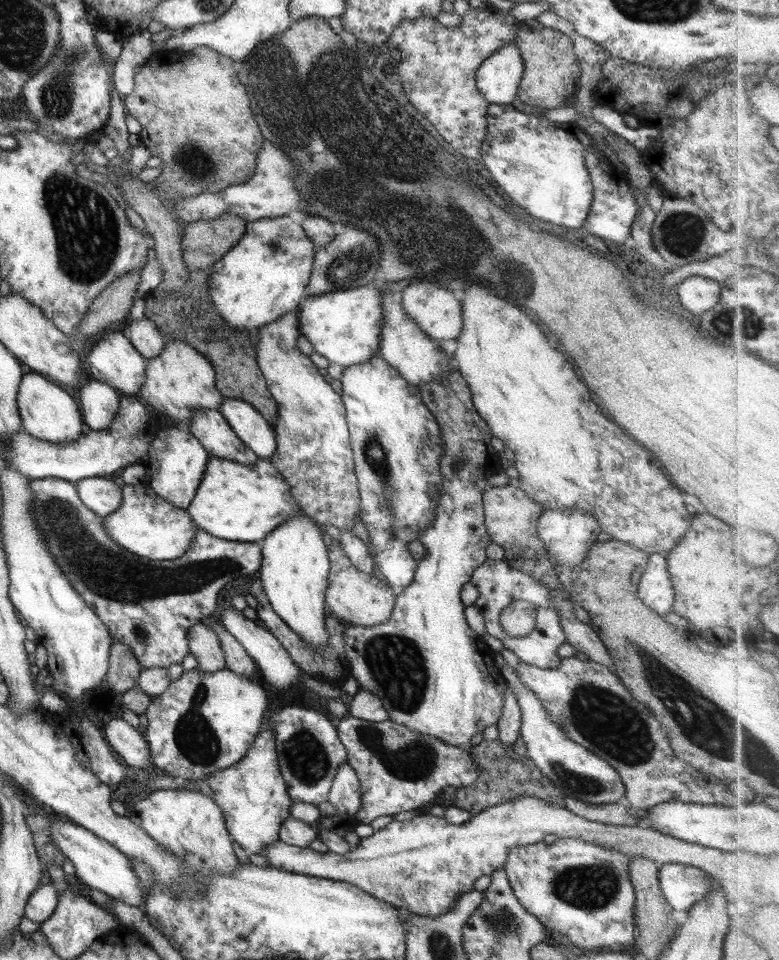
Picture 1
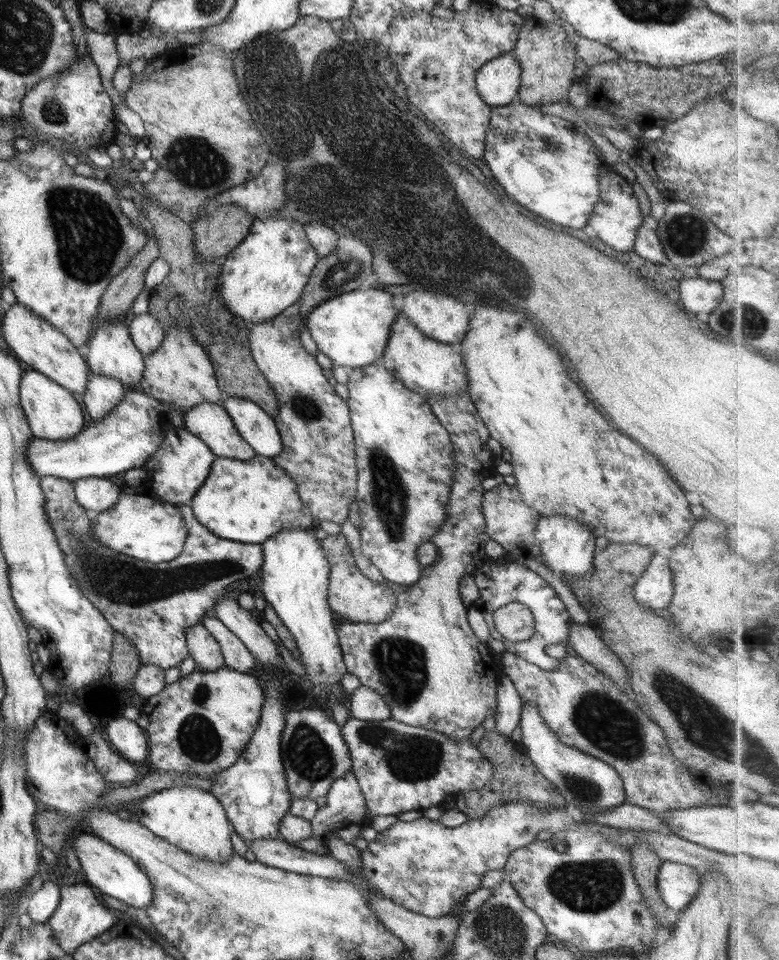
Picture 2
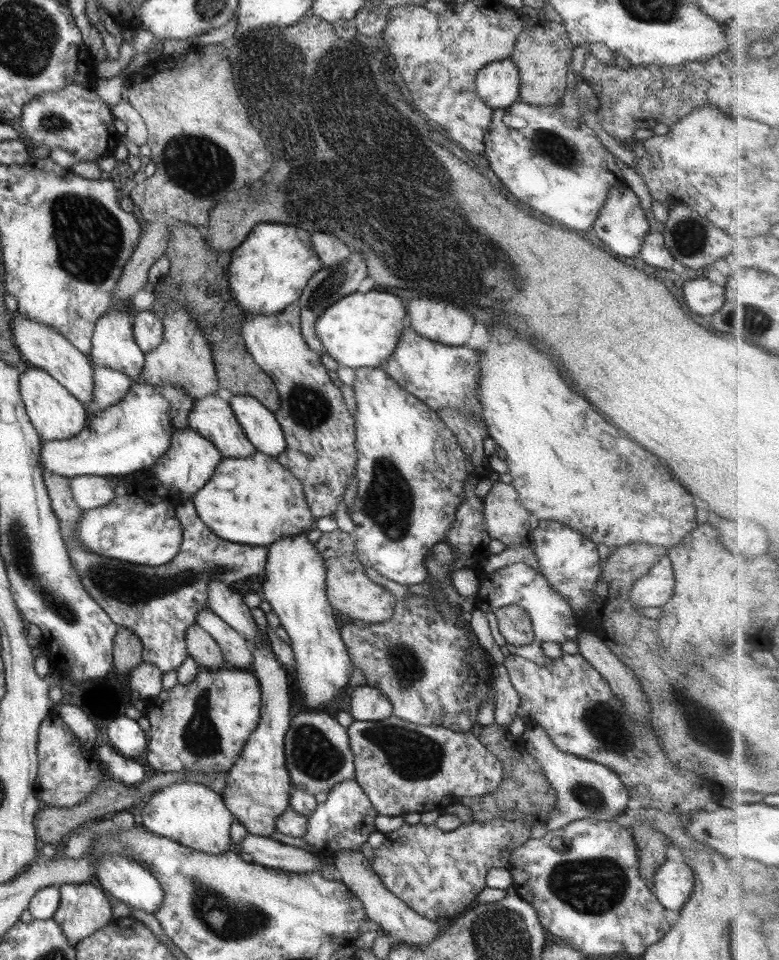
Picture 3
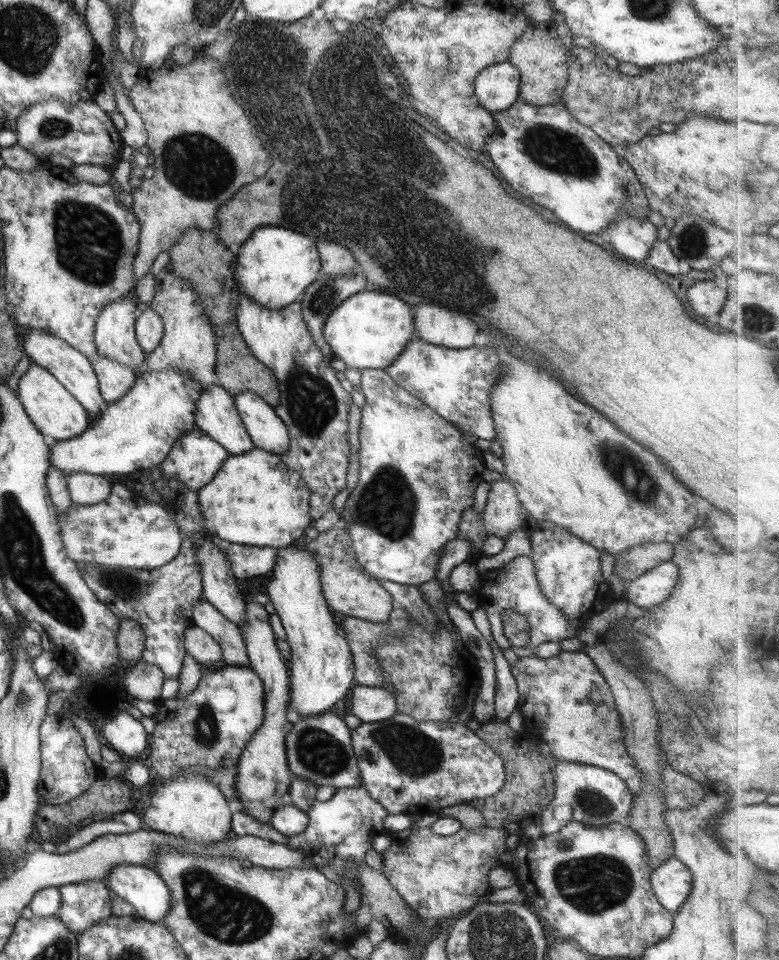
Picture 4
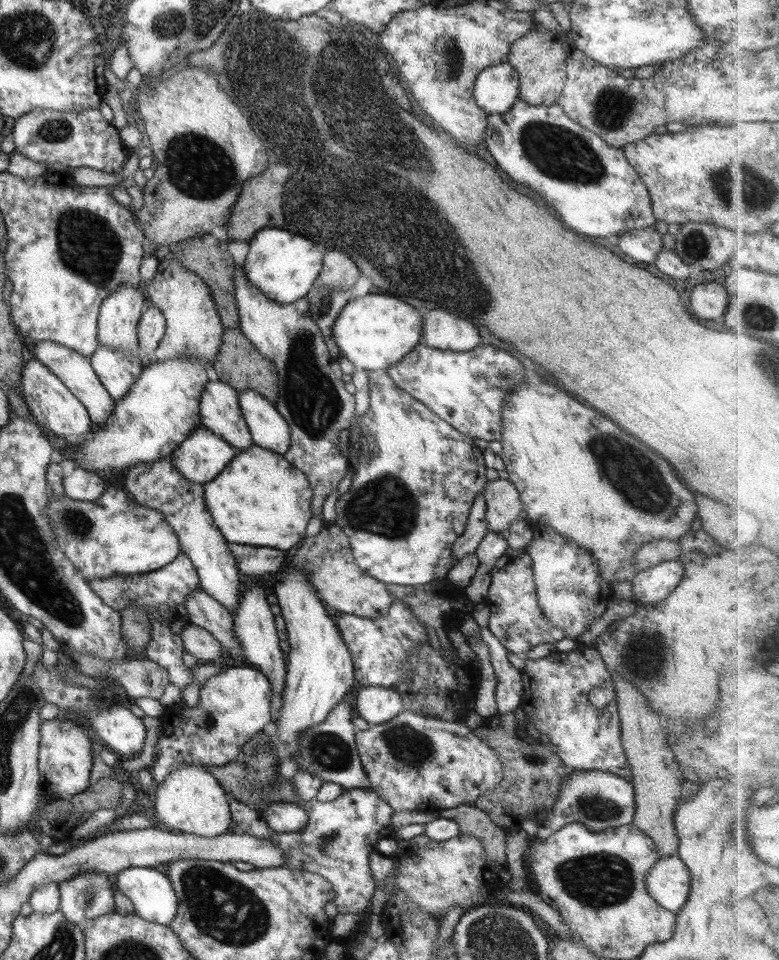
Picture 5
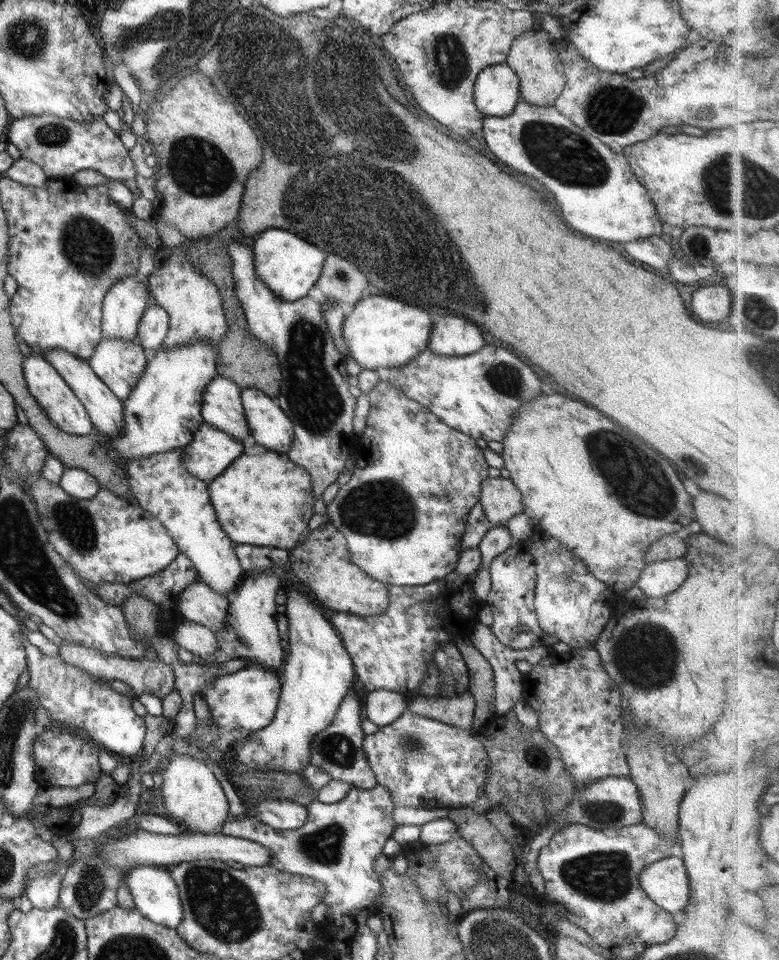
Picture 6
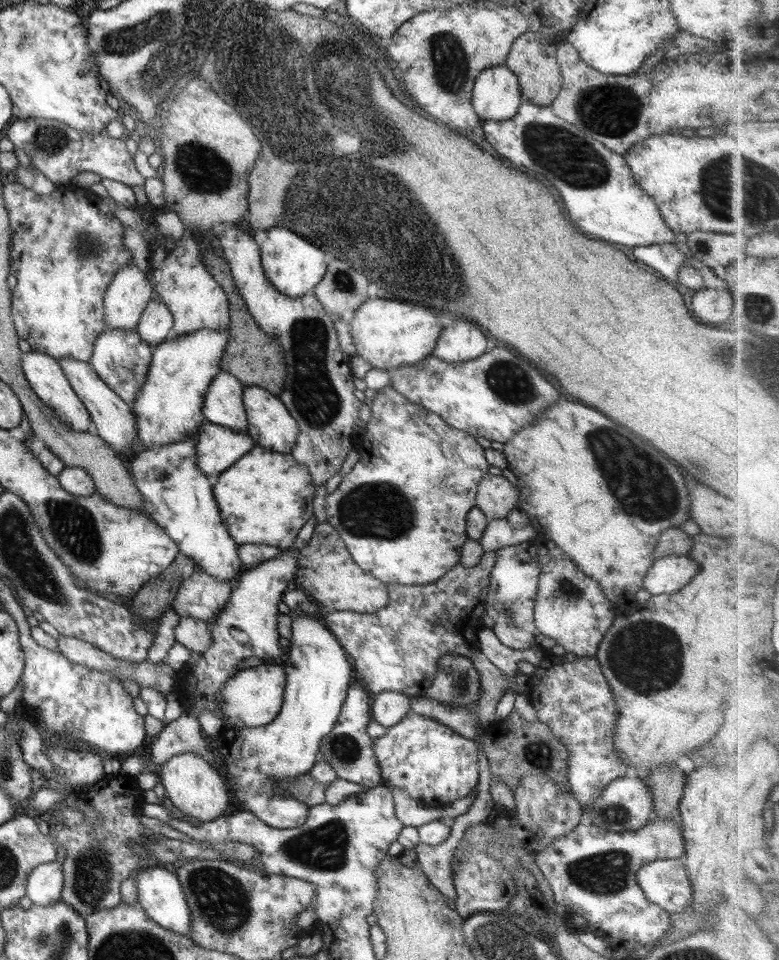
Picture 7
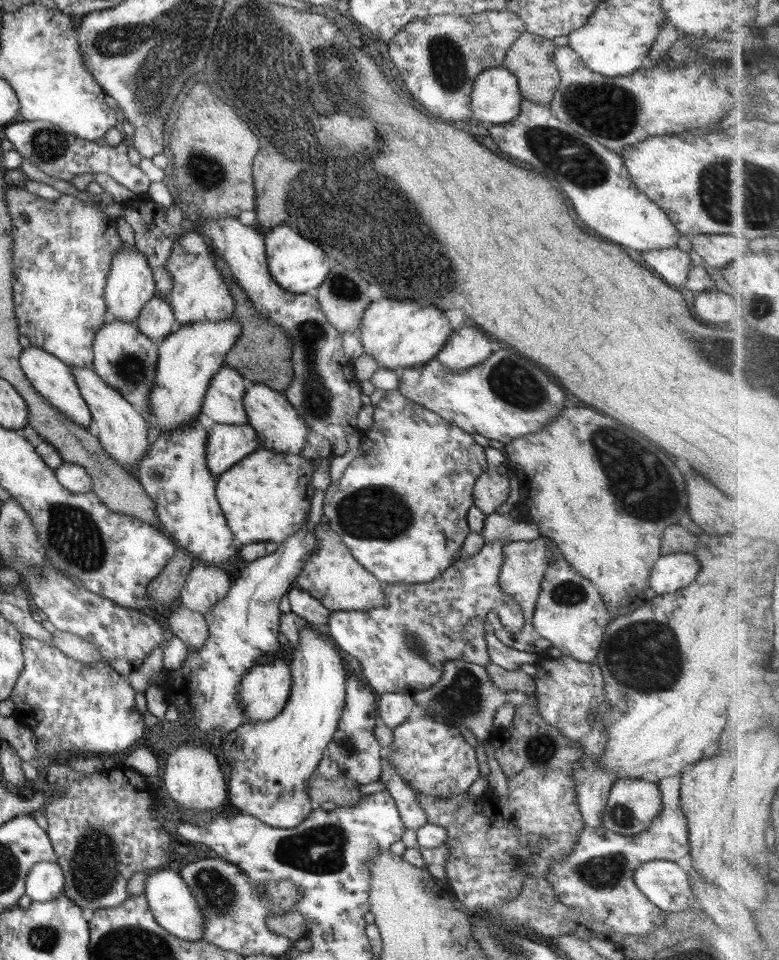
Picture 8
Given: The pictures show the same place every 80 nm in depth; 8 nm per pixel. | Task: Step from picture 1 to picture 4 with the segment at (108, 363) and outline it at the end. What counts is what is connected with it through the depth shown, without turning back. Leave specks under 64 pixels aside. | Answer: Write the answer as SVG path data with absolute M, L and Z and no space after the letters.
M129 292L105 306L94 325L97 354L107 356L132 370L137 370L146 358L135 335L137 304L136 295Z

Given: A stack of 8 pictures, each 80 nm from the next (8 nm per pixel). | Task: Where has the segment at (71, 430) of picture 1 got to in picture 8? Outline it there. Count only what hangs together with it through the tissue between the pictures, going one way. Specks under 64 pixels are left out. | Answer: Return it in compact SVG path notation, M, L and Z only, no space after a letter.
M30 345L29 348L21 352L19 358L20 366L30 381L30 384L38 391L42 397L46 398L50 405L60 410L62 415L70 418L70 421L78 424L79 426L86 427L92 422L92 414L88 405L82 395L80 389L74 380L74 375L71 373L70 367L53 354L38 348L36 345Z

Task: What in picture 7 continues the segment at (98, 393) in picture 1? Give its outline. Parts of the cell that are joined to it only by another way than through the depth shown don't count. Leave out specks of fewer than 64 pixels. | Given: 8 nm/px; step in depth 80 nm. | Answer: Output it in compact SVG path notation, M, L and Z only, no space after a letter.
M106 328L102 334L98 335L95 340L92 358L89 363L95 370L95 373L118 395L125 400L126 403L132 404L134 399L138 398L138 391L144 384L150 361L156 344L151 345L144 342L135 330L110 330Z

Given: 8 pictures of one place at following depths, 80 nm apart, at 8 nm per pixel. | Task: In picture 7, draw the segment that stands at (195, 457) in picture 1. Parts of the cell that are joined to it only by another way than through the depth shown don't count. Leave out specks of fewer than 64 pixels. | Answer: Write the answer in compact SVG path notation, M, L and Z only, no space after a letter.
M211 423L196 435L195 451L198 469L214 484L217 479L238 462L256 444L248 432L238 433Z

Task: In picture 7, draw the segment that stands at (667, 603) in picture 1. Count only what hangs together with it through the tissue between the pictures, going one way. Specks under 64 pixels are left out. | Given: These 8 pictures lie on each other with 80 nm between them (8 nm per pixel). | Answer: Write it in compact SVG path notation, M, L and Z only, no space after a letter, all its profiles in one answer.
M688 556L655 559L644 577L643 588L652 596L671 595L684 588L698 571L698 564Z

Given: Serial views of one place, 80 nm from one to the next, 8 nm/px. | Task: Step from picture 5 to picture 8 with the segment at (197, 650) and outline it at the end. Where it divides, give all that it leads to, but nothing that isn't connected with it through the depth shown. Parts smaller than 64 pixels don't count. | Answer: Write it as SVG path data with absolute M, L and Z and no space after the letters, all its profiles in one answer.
M183 606L168 616L168 626L173 636L183 640L190 650L200 650L209 639L209 628L204 614L192 612Z

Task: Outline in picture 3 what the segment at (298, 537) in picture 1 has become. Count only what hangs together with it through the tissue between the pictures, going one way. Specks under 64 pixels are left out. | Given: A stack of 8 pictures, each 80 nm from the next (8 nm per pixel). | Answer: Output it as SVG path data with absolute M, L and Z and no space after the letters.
M306 533L282 538L268 545L267 549L266 580L262 584L264 600L271 604L271 611L278 615L290 637L289 645L296 661L294 672L300 692L304 694L304 704L310 710L320 710L332 698L340 697L355 670L327 599L326 565Z

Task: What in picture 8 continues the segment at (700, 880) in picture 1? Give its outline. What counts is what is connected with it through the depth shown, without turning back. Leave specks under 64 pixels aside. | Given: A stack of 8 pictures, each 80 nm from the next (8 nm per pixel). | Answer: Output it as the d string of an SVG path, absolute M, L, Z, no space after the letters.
M672 861L645 862L633 875L634 883L646 899L666 913L691 909L694 893L688 878L687 872Z

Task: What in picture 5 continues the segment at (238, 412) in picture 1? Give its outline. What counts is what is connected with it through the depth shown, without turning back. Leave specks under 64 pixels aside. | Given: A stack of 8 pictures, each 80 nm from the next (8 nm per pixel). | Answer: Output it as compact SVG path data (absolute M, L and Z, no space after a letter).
M243 390L238 394L238 399L240 409L242 410L242 417L245 418L253 444L283 456L290 446L290 425L276 411L275 404L266 400L264 396L255 390Z

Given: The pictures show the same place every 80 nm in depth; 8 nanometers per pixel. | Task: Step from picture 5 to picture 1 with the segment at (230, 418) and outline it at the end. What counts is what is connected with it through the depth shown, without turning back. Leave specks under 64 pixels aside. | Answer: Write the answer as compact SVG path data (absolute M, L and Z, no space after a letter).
M218 409L194 413L188 432L204 446L210 457L235 461L242 466L252 466L258 461L259 457L234 434Z

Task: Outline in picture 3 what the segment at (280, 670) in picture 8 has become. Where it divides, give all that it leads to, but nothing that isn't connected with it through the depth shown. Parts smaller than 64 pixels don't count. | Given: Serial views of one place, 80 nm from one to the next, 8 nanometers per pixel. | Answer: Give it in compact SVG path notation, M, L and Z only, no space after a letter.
M225 667L223 670L201 670L194 681L188 684L177 683L171 690L162 691L158 696L145 699L146 710L143 716L148 718L150 722L150 729L146 731L147 736L147 750L146 750L146 762L160 772L180 772L183 771L189 775L195 775L200 777L204 773L209 772L226 772L230 770L234 763L240 758L242 749L246 744L246 741L250 738L252 731L258 726L261 717L261 688L254 674L242 669L234 669L231 667Z

